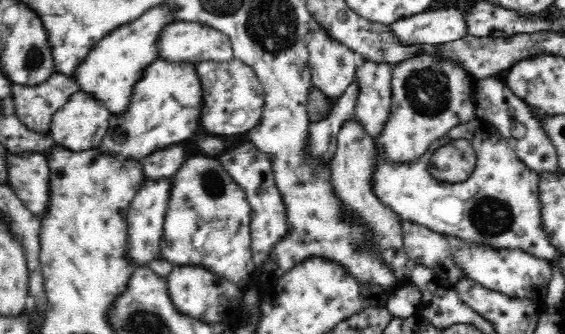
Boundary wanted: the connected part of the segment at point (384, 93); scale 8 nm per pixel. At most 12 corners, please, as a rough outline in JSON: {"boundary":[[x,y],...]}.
{"boundary":[[359,60],[354,115],[372,137],[392,110],[392,68]]}

